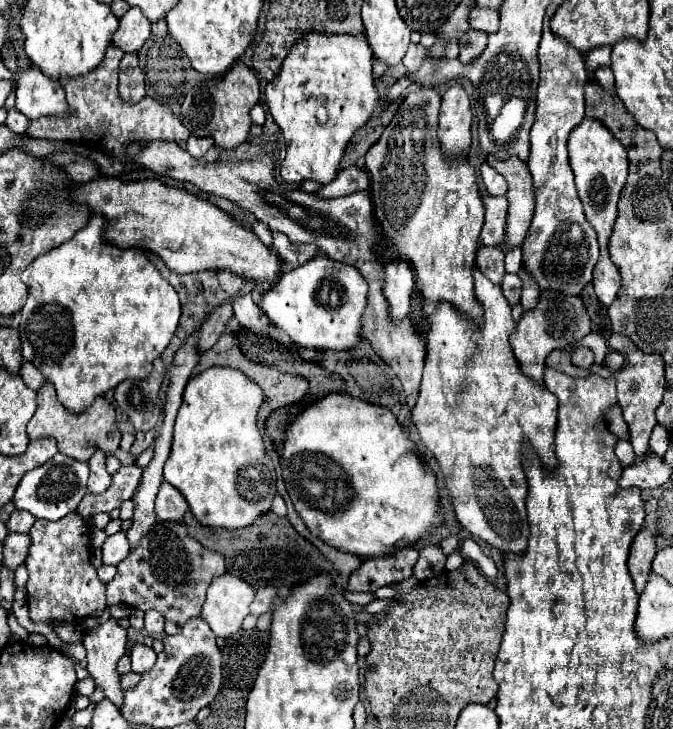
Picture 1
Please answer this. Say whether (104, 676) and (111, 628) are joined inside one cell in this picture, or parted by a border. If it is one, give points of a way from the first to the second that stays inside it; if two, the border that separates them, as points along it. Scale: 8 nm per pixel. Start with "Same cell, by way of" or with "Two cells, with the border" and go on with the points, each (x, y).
Same cell, by way of (100, 672), (102, 635)

